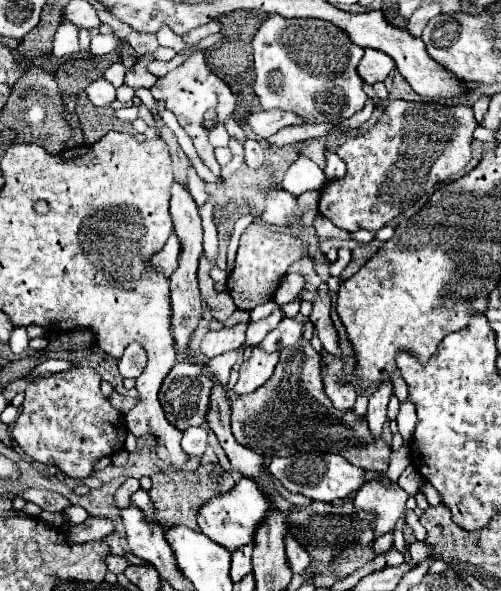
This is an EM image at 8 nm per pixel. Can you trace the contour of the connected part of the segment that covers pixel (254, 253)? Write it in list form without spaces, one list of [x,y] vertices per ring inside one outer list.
[[[252,223],[240,237],[236,265],[228,275],[228,293],[238,309],[252,311],[256,305],[270,301],[286,275],[286,269],[302,259],[302,241],[290,233],[270,231],[264,225]]]

